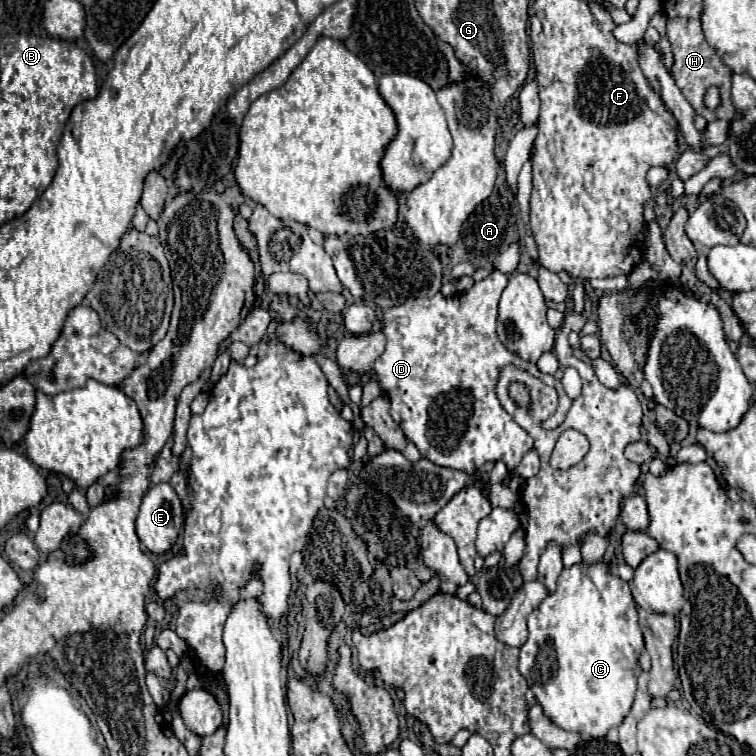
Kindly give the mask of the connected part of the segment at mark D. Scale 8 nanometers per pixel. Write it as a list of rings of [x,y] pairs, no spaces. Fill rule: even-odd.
[[[492,271],[486,279],[474,283],[474,287],[466,293],[458,293],[454,297],[444,297],[442,293],[436,293],[434,297],[406,301],[404,305],[388,309],[384,313],[384,333],[388,339],[386,351],[374,361],[374,371],[382,391],[388,395],[392,403],[390,409],[392,419],[402,427],[406,439],[414,441],[422,457],[434,461],[436,465],[466,471],[470,475],[486,461],[502,461],[510,473],[510,487],[518,495],[526,479],[516,475],[514,471],[520,465],[524,453],[532,449],[532,437],[526,435],[526,431],[520,429],[512,421],[512,417],[508,417],[508,413],[500,407],[494,395],[494,385],[498,381],[500,369],[508,363],[514,363],[520,369],[528,371],[530,375],[540,377],[544,383],[552,385],[560,397],[558,411],[554,413],[554,417],[566,417],[572,399],[566,395],[562,383],[556,377],[540,373],[532,361],[516,357],[500,343],[496,335],[496,317],[498,317],[498,299],[506,283],[508,275]]]

